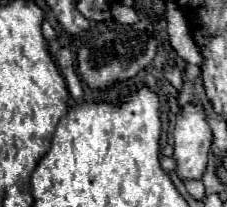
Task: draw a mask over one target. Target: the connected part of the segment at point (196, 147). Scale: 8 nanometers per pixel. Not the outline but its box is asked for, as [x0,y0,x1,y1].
[173,106,211,182]

